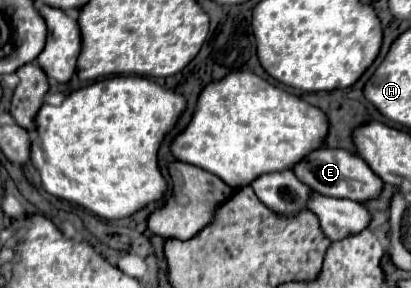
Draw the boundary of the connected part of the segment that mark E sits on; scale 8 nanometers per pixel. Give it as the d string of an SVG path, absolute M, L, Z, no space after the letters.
M322 147L318 151L312 151L304 161L300 161L294 167L294 173L298 175L300 181L304 181L316 193L326 195L326 197L340 197L340 199L352 199L352 201L366 203L370 199L378 199L384 189L384 181L378 179L374 171L370 171L370 165L360 155L352 155L344 149Z

